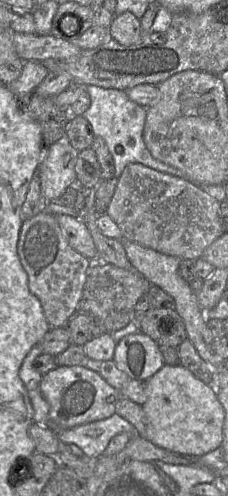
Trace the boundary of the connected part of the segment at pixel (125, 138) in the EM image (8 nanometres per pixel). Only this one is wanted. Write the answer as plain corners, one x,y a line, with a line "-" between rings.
94,85
84,87
90,96
91,103
83,117
91,124
94,135
105,141
114,160
114,177
119,178
127,164
140,163
162,173
188,179
181,170
155,159
147,149
143,138
147,107
131,101
125,90
107,89

